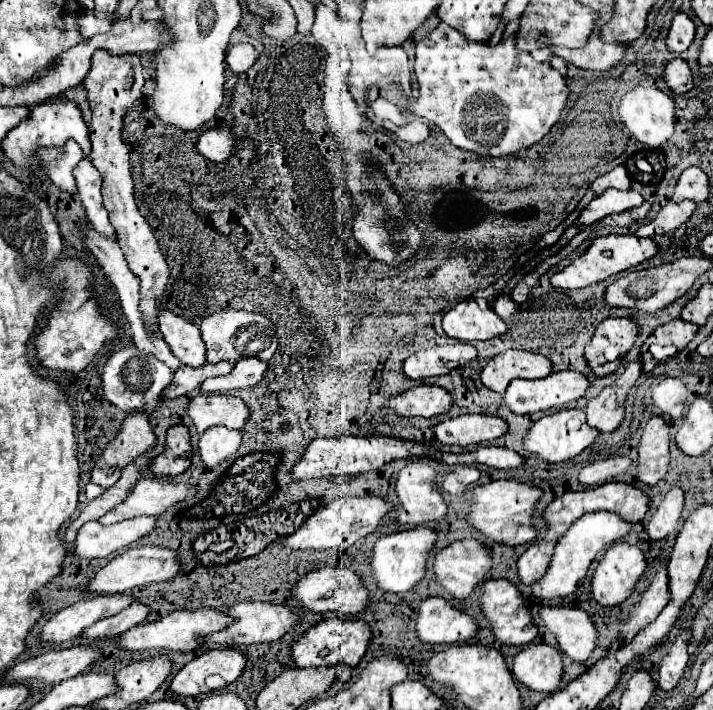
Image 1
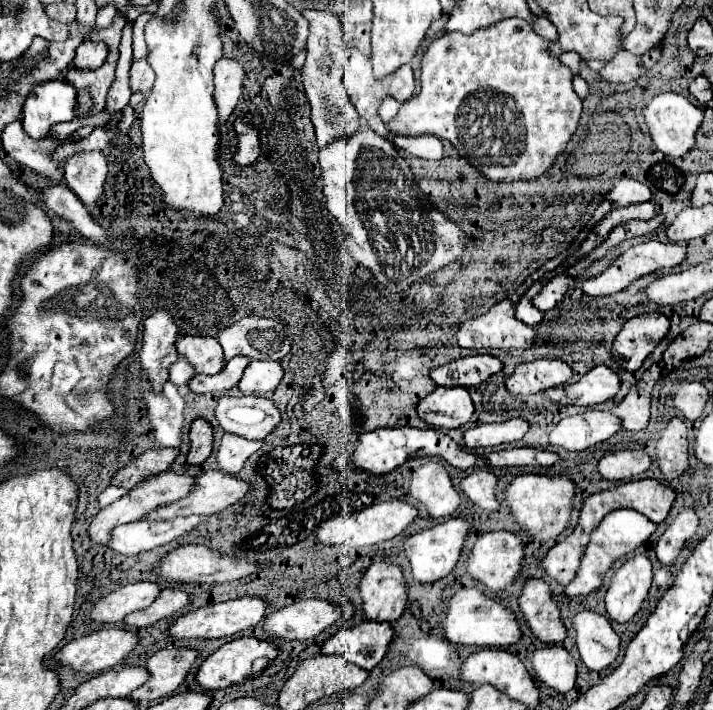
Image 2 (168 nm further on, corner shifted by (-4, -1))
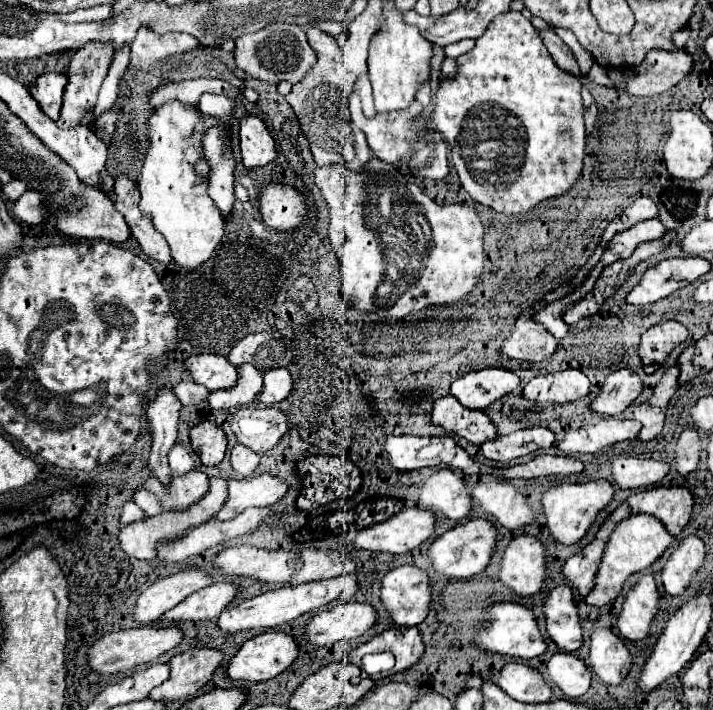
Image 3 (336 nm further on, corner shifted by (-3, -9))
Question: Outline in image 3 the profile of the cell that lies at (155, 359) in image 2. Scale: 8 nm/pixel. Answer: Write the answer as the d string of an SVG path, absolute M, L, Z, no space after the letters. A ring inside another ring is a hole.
M162 386L154 400L148 402L146 408L146 420L148 430L152 436L152 452L148 466L152 468L154 476L158 476L162 482L168 482L172 472L166 462L166 454L170 446L176 442L176 426L178 426L178 412L182 404L174 396L172 388Z

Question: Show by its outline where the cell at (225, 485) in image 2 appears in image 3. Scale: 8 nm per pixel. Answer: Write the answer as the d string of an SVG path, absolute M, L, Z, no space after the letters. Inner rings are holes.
M270 474L254 476L254 478L238 478L228 480L228 498L218 514L210 520L230 520L242 514L248 508L262 508L276 504L284 494L288 486Z

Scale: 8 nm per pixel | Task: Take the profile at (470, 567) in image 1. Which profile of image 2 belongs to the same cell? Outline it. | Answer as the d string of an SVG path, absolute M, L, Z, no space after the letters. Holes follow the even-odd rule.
M489 532L477 538L475 548L469 554L467 574L485 584L489 590L505 590L509 588L521 574L521 566L525 560L525 540L513 532Z

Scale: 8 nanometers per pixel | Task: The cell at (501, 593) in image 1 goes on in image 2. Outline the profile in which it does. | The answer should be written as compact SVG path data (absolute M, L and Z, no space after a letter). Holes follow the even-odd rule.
M527 580L519 598L519 608L529 622L533 634L541 642L563 642L567 628L561 620L561 610L553 600L553 590L543 580Z

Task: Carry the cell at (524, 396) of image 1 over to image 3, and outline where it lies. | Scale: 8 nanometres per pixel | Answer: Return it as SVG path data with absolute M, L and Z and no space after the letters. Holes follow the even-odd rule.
M632 370L610 372L604 380L604 386L598 390L596 398L590 402L592 412L606 416L620 414L630 402L634 402L642 392L642 380Z

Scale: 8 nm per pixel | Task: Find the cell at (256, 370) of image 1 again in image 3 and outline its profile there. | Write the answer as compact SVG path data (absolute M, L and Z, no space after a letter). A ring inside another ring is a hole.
M274 368L264 374L262 392L256 396L256 402L262 406L272 406L284 400L292 390L292 378L286 368Z

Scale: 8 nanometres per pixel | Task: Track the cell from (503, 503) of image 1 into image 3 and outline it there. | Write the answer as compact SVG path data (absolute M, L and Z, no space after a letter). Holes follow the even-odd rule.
M596 480L586 484L558 484L544 490L540 504L544 514L544 524L548 526L552 538L560 544L576 544L586 534L596 514L602 508L606 508L606 504L612 500L612 494L614 494L614 486L606 480Z

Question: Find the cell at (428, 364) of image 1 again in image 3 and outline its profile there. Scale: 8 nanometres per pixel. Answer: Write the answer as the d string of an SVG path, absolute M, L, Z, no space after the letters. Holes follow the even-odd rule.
M482 368L454 380L450 394L458 398L466 408L484 410L496 398L518 388L518 384L520 378L506 368Z

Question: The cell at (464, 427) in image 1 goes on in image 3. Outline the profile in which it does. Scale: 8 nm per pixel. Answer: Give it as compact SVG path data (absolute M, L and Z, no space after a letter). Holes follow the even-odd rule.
M534 426L534 428L516 430L512 434L488 440L488 442L484 442L480 446L480 450L490 460L510 462L510 460L520 458L524 454L530 454L530 452L534 452L538 448L552 446L554 442L556 442L556 436L548 428Z

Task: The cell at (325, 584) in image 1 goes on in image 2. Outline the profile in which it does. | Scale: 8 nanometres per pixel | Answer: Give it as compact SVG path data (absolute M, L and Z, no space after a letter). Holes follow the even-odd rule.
M389 562L373 564L359 582L359 594L369 620L399 620L407 606L407 584L401 566Z

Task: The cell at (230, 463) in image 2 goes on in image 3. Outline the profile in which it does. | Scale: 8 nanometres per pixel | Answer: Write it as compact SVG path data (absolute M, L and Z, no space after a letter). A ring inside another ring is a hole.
M236 444L230 452L230 464L240 476L250 476L254 472L254 468L258 466L258 462L260 462L260 454L252 452L250 448L246 448L242 444Z

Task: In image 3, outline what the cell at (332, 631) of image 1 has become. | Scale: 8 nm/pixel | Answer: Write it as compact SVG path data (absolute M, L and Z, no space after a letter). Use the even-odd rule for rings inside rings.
M392 626L384 630L382 634L370 638L368 642L360 644L352 652L348 652L348 660L354 666L362 664L362 656L372 654L372 652L392 652L396 656L396 666L394 672L402 672L416 664L424 652L422 638L418 634L418 628L408 628L408 626Z

